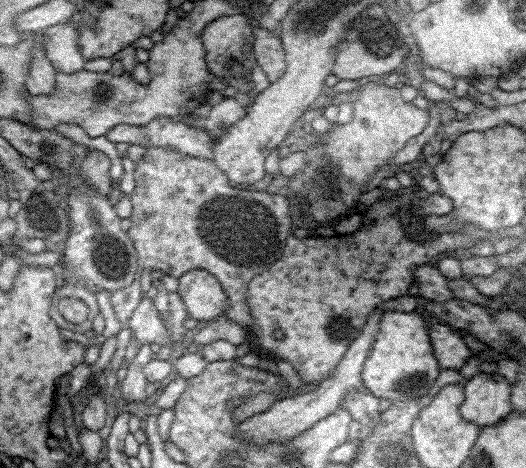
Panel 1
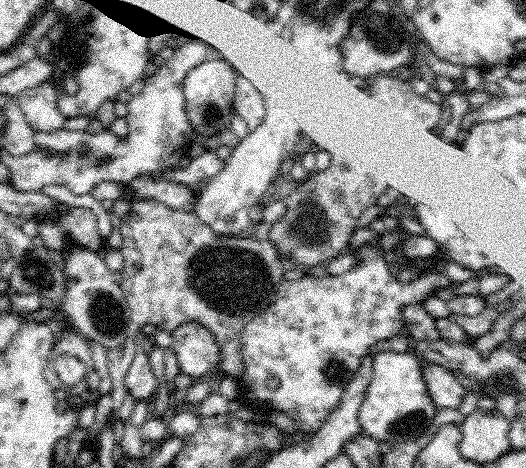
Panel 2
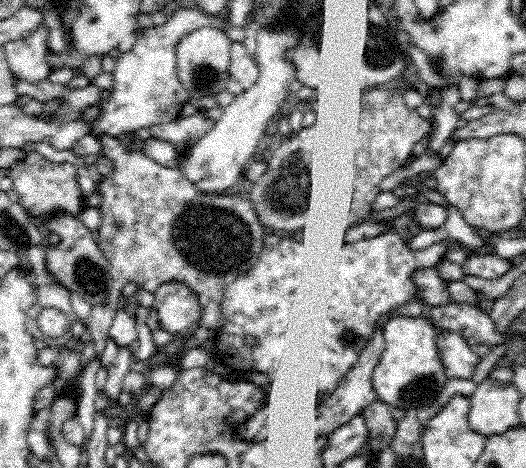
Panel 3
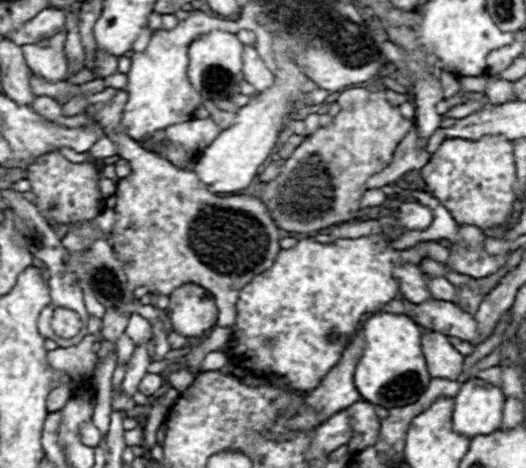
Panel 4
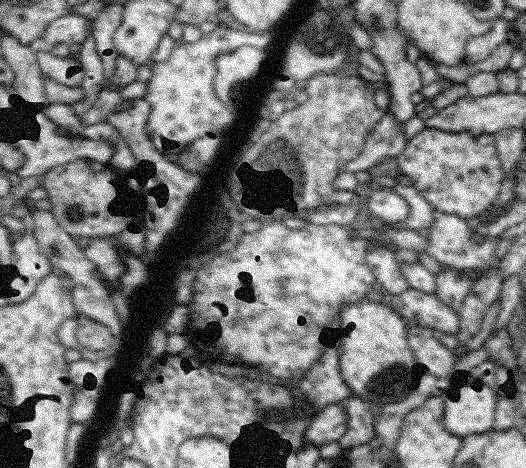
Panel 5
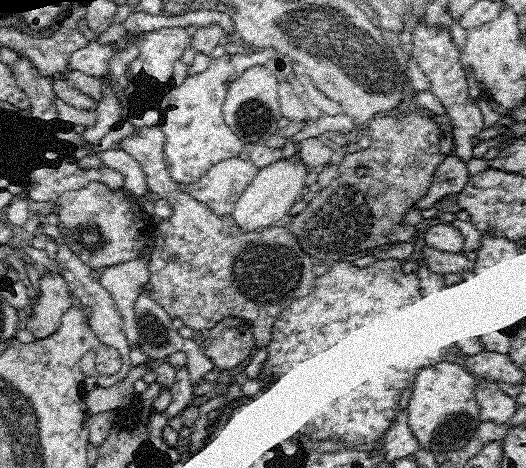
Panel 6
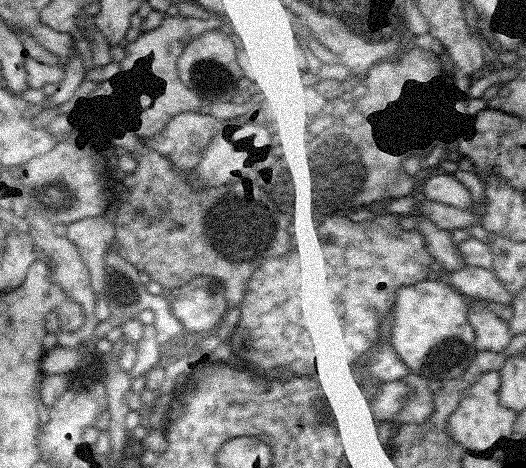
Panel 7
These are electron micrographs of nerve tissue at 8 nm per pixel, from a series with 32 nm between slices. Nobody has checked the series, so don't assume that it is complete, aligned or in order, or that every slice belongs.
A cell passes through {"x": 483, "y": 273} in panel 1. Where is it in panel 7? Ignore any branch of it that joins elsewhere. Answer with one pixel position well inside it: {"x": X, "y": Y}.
{"x": 506, "y": 214}

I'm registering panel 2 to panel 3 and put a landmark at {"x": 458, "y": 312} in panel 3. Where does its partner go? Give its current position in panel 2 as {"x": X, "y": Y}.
{"x": 443, "y": 347}

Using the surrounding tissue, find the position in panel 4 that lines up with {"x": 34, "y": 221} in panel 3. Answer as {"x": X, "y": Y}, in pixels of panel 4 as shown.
{"x": 52, "y": 223}

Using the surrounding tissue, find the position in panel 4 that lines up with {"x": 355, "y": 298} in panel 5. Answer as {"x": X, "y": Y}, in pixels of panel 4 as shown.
{"x": 376, "y": 308}

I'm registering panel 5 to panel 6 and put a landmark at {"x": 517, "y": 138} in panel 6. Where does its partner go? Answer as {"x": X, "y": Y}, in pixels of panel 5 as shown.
{"x": 458, "y": 97}

